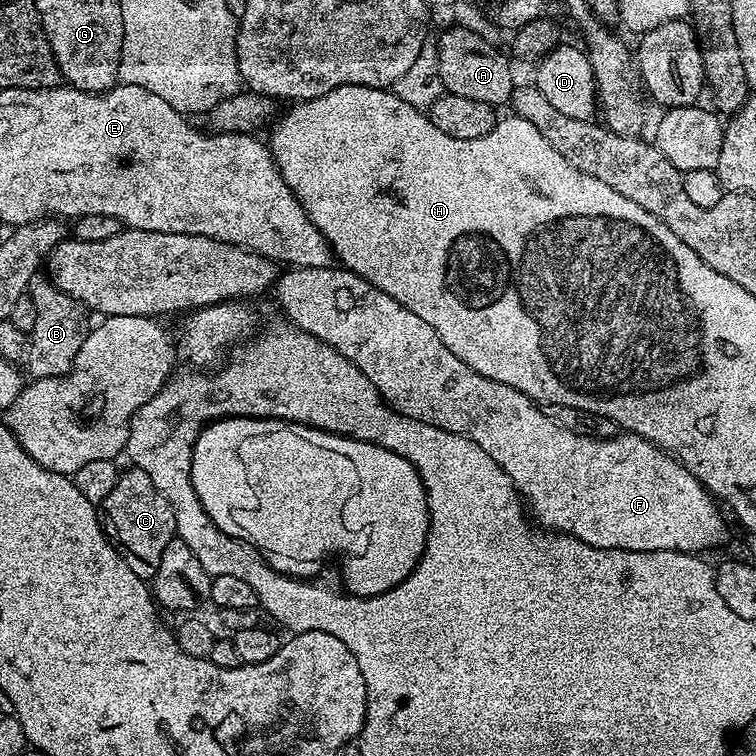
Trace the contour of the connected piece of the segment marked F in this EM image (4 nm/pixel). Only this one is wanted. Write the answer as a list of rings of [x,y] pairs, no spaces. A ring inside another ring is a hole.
[[[329,266],[327,268],[293,267],[285,272],[288,273],[285,276],[283,273],[274,285],[276,300],[280,303],[281,310],[288,315],[285,317],[295,324],[297,328],[310,333],[314,338],[318,338],[322,342],[326,342],[331,348],[338,350],[338,354],[342,354],[347,360],[354,362],[354,366],[358,366],[358,370],[362,370],[362,374],[366,374],[366,378],[370,378],[370,382],[374,382],[378,394],[384,399],[385,404],[394,411],[401,412],[406,418],[414,418],[418,422],[438,426],[447,432],[462,434],[466,438],[470,438],[478,446],[482,446],[482,450],[486,450],[486,454],[490,454],[490,458],[494,458],[494,462],[498,462],[498,466],[502,466],[502,470],[508,475],[510,482],[514,485],[516,491],[520,493],[525,505],[530,509],[531,519],[541,529],[573,536],[595,548],[630,550],[631,552],[704,554],[707,548],[716,548],[727,538],[728,524],[724,521],[723,514],[720,513],[721,505],[717,503],[712,493],[707,492],[700,485],[698,478],[694,478],[694,474],[690,474],[690,470],[686,470],[686,466],[682,461],[676,459],[669,452],[663,452],[657,444],[651,444],[646,438],[635,436],[632,432],[624,432],[621,435],[612,436],[608,440],[598,440],[595,436],[579,436],[570,430],[562,430],[562,426],[554,426],[554,422],[550,422],[550,418],[546,418],[543,407],[538,406],[535,400],[531,400],[526,394],[522,394],[502,382],[494,382],[490,378],[470,370],[470,366],[466,366],[466,362],[462,362],[462,358],[450,354],[450,349],[446,347],[446,342],[442,342],[442,338],[438,338],[438,334],[434,334],[434,326],[428,325],[427,322],[422,322],[422,318],[418,318],[418,314],[413,314],[411,310],[406,310],[406,306],[402,306],[402,302],[394,302],[394,298],[390,298],[390,294],[382,294],[382,290],[378,290],[378,286],[366,282],[361,276],[349,272],[343,266]]]

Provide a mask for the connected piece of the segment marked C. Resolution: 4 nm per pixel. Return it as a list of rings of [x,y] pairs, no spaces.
[[[128,466],[121,471],[114,490],[110,490],[104,499],[102,523],[108,541],[116,547],[130,570],[134,570],[141,580],[151,581],[158,570],[158,562],[162,562],[162,550],[166,550],[176,536],[176,523],[170,502],[162,498],[158,486],[150,482],[150,474],[146,474],[146,470]]]

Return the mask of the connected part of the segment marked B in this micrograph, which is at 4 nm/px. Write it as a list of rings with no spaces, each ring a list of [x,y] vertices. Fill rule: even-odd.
[[[44,274],[30,278],[27,295],[31,296],[34,302],[34,310],[38,310],[38,319],[34,322],[28,345],[26,367],[32,375],[29,377],[45,380],[64,376],[74,366],[78,350],[82,350],[82,342],[90,331],[89,313],[84,305],[78,303],[70,294],[60,291],[55,280]]]

